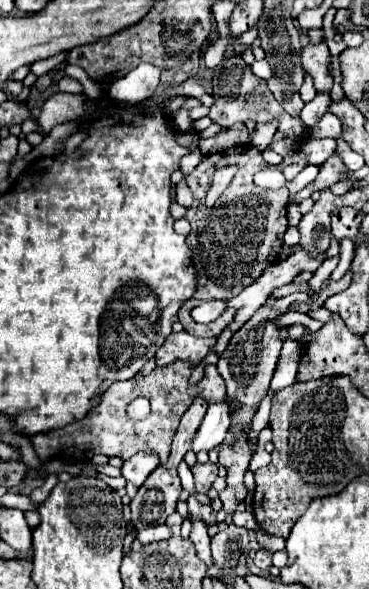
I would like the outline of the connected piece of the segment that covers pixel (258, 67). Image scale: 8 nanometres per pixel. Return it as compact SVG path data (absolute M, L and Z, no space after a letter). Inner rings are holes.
M263 60L263 62L253 62L253 64L251 64L251 72L253 72L255 76L263 78L263 80L267 80L267 78L273 76L273 70L271 70L271 66L269 66L265 60Z

